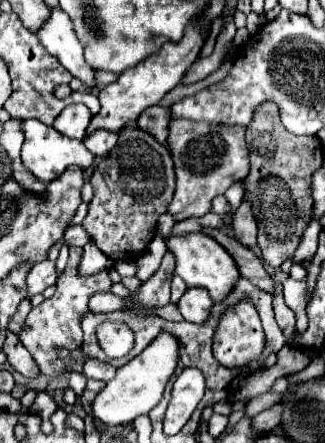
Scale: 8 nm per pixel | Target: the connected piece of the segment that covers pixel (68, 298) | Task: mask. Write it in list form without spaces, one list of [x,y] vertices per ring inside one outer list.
[[[70,247],[68,265],[56,281],[56,293],[50,299],[46,299],[44,303],[40,303],[38,307],[32,307],[32,311],[26,317],[26,323],[24,323],[22,331],[18,333],[22,345],[32,353],[40,371],[48,379],[54,379],[56,375],[66,371],[64,361],[56,357],[56,349],[58,347],[76,349],[76,347],[82,345],[80,315],[84,315],[88,311],[88,299],[98,291],[110,291],[110,285],[112,285],[108,273],[96,273],[92,277],[78,277],[76,267],[80,263],[80,257],[82,257],[82,247]]]

